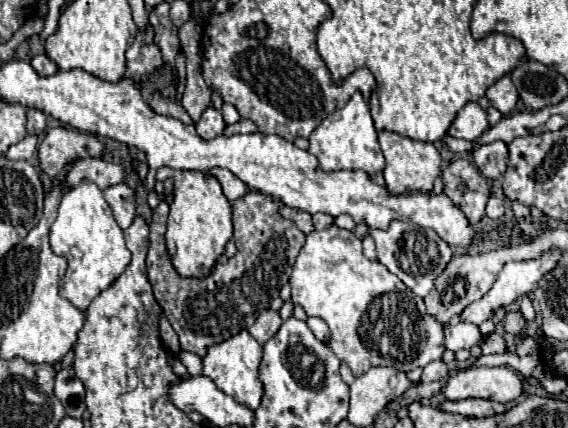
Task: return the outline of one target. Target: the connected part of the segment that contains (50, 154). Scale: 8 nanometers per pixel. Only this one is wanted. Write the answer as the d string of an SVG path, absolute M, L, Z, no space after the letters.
M54 127L46 133L38 147L38 161L40 169L48 177L56 177L66 163L82 157L100 157L104 149L106 147L92 135L84 135L66 127Z

